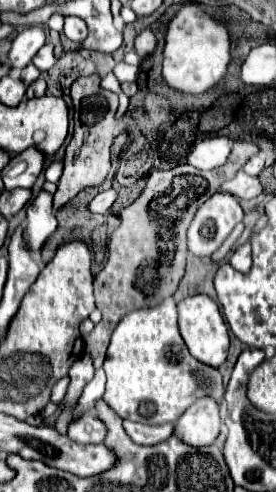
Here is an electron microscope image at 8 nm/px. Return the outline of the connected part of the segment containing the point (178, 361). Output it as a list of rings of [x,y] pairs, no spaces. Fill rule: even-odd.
[[[172,297],[164,299],[156,307],[148,309],[136,309],[128,313],[118,327],[112,333],[112,341],[108,347],[108,355],[104,361],[104,371],[106,371],[106,393],[104,401],[122,417],[130,419],[136,423],[146,423],[146,425],[162,425],[162,423],[174,423],[196,399],[200,397],[212,397],[214,401],[222,401],[224,397],[224,383],[222,383],[222,373],[220,369],[200,363],[194,359],[184,345],[178,325],[176,325],[176,301]]]

